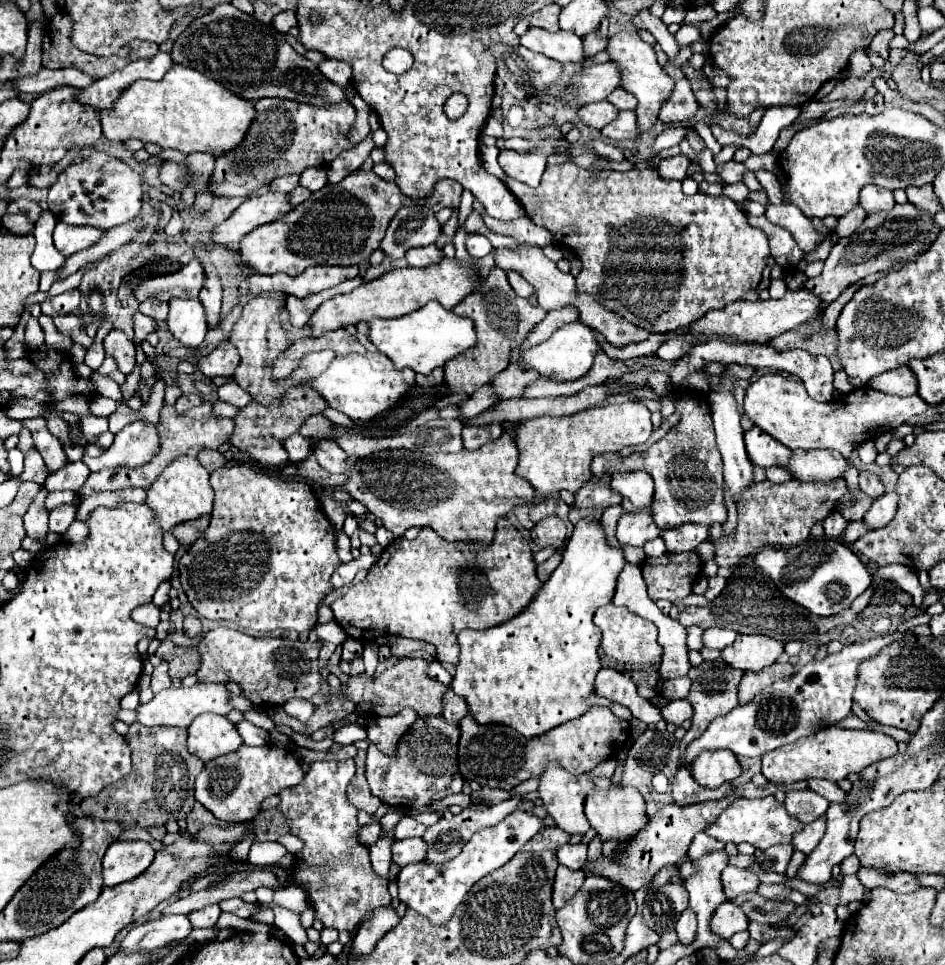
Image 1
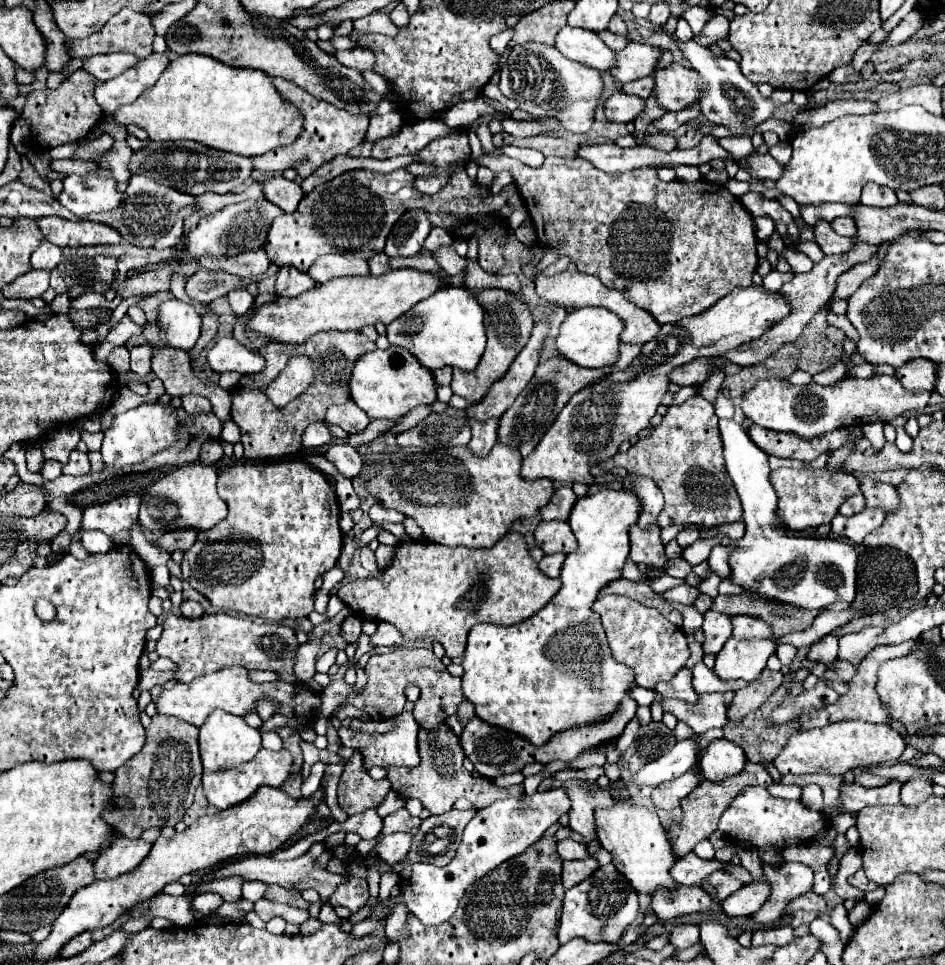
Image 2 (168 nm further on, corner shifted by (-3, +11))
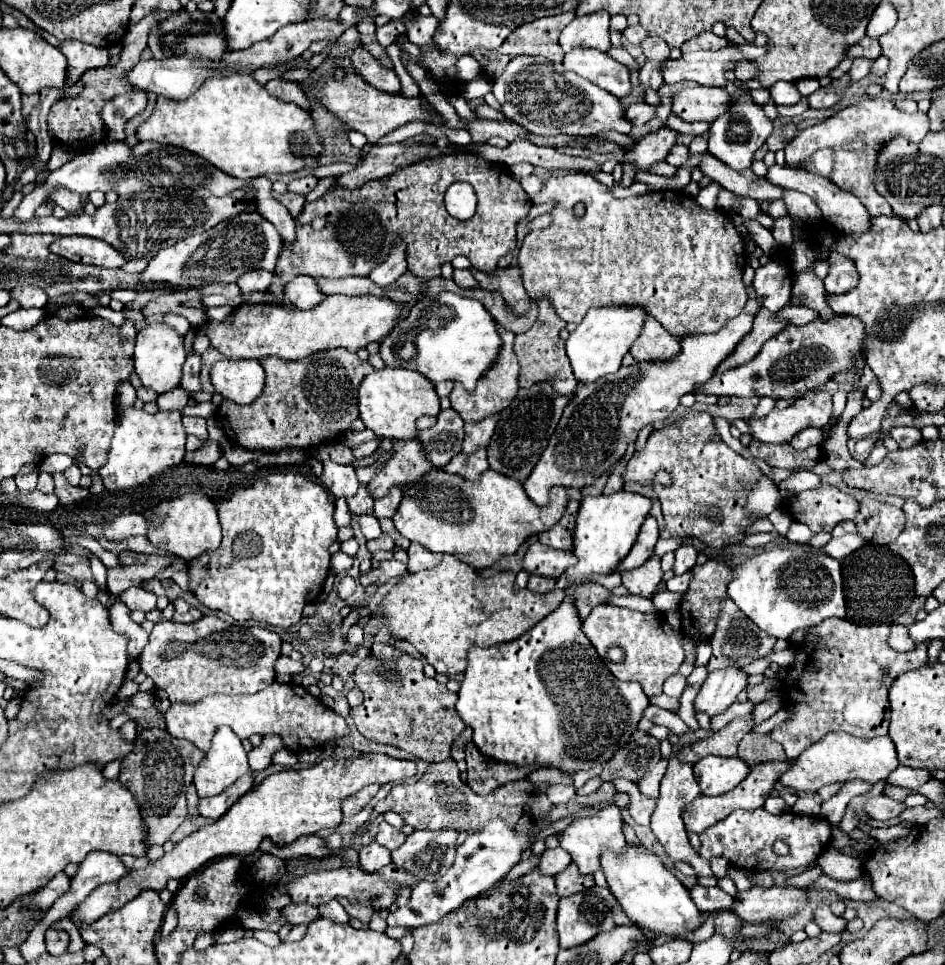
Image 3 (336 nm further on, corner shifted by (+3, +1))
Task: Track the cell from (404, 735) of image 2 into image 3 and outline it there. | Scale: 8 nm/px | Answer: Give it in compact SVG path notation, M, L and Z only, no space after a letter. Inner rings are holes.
M361 754L351 760L327 758L321 764L315 764L311 768L285 770L273 774L265 778L259 786L249 790L237 804L233 804L233 808L225 816L183 838L163 858L149 862L149 866L143 870L131 870L125 878L121 878L121 882L113 886L99 886L71 914L71 922L77 928L91 926L95 920L99 920L111 910L121 908L123 904L131 902L133 898L137 898L137 894L145 890L155 890L155 892L165 890L169 878L185 880L187 876L191 876L193 872L197 872L201 866L209 864L215 858L255 854L265 838L269 838L275 846L289 846L299 836L333 830L343 820L341 814L343 798L355 794L357 790L373 782L377 784L403 782L407 778L413 778L415 772L417 768L415 762L411 760L399 760L385 754Z

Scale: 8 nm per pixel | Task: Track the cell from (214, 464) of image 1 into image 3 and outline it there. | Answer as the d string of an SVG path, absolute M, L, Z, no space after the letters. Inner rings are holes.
M207 440L205 446L201 446L199 450L187 452L185 454L185 462L199 464L199 466L213 466L219 460L219 456L221 456L221 448L215 442Z

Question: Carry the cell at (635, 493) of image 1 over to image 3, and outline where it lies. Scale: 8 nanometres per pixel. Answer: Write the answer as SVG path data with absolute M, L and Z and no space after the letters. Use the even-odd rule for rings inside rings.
M647 516L645 522L643 522L643 526L641 526L641 532L639 532L639 538L637 538L635 546L631 548L629 556L621 562L621 566L617 568L617 572L641 566L649 556L653 556L653 548L657 544L657 540L659 540L657 520L653 516Z

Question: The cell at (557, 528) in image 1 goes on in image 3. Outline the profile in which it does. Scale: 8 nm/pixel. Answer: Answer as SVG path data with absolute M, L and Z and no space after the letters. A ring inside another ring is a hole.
M541 542L531 544L523 558L523 568L539 576L561 576L573 564L577 564L577 558L571 550L555 550Z

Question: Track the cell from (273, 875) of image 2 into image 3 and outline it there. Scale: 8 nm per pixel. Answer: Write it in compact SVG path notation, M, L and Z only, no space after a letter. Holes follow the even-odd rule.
M387 866L385 870L379 870L373 874L361 872L359 868L337 868L337 870L323 870L323 872L309 872L305 876L295 876L285 884L285 890L289 892L291 900L297 904L307 902L307 904L319 906L319 904L327 904L329 900L333 900L337 896L345 896L353 902L365 902L377 910L383 910L395 902L397 890L401 886L411 888L411 886L415 886L417 880L419 878L413 878L405 870L397 870L395 866Z

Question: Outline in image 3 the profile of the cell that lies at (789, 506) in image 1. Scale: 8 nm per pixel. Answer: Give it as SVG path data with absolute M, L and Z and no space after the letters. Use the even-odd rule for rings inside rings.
M821 484L815 490L805 490L787 500L787 512L795 522L807 524L813 532L831 532L841 520L853 520L859 502L831 486Z

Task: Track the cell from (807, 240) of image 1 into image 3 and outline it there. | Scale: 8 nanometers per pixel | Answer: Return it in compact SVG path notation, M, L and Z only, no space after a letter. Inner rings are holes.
M833 250L827 258L827 264L829 264L829 274L823 282L829 294L845 294L857 286L859 272L855 268L855 262L851 262L851 258Z

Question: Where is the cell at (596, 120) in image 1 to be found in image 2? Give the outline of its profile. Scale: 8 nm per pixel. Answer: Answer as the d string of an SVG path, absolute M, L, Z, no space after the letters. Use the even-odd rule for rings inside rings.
M615 92L605 102L605 116L611 122L633 122L641 112L645 110L645 100L639 100L639 96L629 96L623 92Z

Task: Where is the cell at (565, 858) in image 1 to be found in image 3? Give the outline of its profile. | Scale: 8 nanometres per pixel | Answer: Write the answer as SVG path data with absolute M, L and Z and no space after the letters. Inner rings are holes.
M555 848L555 850L545 850L539 862L539 868L543 874L547 876L555 876L557 872L565 870L571 864L569 854L563 848Z

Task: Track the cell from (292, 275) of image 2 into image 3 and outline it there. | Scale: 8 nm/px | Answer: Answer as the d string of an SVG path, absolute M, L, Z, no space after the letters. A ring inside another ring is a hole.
M297 276L285 284L285 300L293 302L297 308L313 308L323 300L321 290L309 276Z

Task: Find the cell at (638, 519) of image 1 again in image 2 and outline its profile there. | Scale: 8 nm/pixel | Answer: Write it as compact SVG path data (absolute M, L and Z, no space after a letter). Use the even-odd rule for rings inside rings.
M653 524L647 530L633 526L629 534L631 534L629 560L635 562L635 564L645 564L647 568L663 568L663 564L667 562L667 556L663 552L659 526Z

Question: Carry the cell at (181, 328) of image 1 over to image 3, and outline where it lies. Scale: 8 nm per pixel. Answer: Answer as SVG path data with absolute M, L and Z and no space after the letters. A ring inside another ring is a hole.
M161 320L149 322L143 330L137 332L137 342L135 342L135 372L141 378L141 384L155 390L157 394L169 392L175 386L179 386L181 380L181 366L187 358L183 336L173 330L173 326L167 326Z

